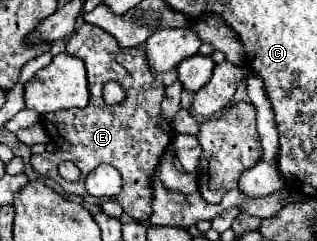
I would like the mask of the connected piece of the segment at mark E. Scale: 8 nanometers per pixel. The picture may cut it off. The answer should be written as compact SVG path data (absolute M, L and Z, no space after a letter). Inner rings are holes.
M85 22L79 30L73 32L73 36L67 40L67 52L85 62L91 98L85 108L71 108L71 110L49 112L41 116L41 124L55 142L57 152L55 156L32 155L31 166L39 176L51 178L57 184L61 184L65 192L79 194L89 204L103 204L105 198L95 198L87 194L85 178L99 164L111 164L123 176L123 190L111 200L119 202L123 212L129 214L131 218L145 222L151 214L151 198L153 198L149 192L149 178L153 176L153 170L161 154L167 150L173 138L171 122L161 116L161 108L159 108L165 94L165 86L149 70L143 48L121 48L111 34L107 34L105 30L93 24ZM107 82L117 82L125 86L127 96L123 102L113 106L103 102L103 86ZM65 160L73 162L81 170L79 182L67 184L59 176L57 164Z

